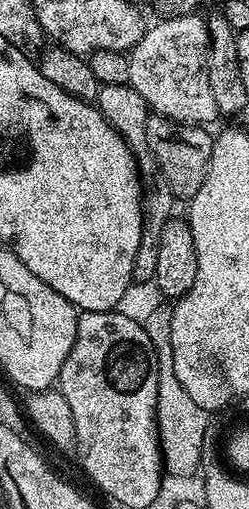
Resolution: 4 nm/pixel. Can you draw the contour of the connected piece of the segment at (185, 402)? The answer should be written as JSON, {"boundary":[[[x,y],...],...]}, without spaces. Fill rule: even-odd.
{"boundary":[[[154,309],[144,317],[146,334],[158,360],[158,382],[156,383],[156,419],[158,420],[158,444],[162,447],[162,464],[165,472],[174,477],[197,474],[202,463],[202,444],[207,441],[211,414],[198,406],[188,391],[180,387],[176,371],[172,367],[172,315],[170,309]]]}

